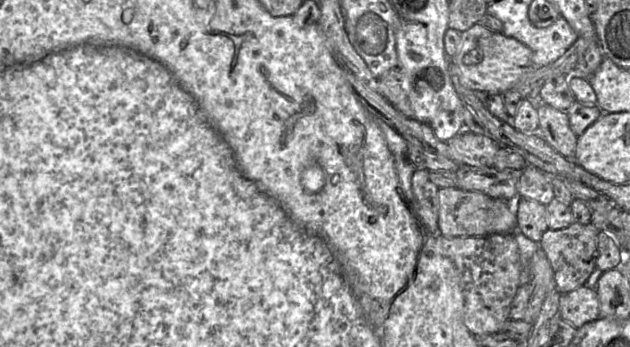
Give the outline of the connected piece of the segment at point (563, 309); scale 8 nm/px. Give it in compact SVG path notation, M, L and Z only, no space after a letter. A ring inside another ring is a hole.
M585 286L561 294L559 298L560 317L575 329L600 318L599 300L595 289Z

